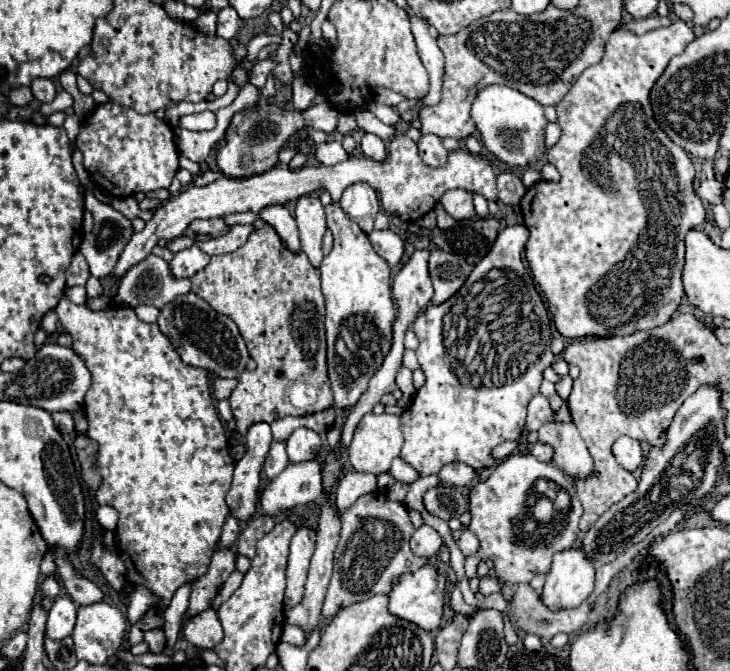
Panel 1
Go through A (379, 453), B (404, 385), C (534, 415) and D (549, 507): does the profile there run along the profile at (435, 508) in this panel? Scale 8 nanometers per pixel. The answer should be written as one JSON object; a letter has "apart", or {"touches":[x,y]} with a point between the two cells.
{"A":"apart","B":"apart","C":"apart","D":{"touches":[467,501]}}

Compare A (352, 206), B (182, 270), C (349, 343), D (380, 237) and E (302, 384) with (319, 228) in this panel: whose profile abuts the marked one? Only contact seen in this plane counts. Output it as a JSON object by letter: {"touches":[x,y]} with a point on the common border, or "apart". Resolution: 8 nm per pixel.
{"A":"apart","B":"apart","C":{"touches":[325,218]},"D":"apart","E":{"touches":[309,261]}}

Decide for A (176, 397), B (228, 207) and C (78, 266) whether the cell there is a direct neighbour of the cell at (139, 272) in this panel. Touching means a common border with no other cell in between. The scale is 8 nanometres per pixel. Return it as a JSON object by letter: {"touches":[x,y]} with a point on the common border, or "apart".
{"A":{"touches":[123,306]},"B":{"touches":[133,265]},"C":"apart"}

